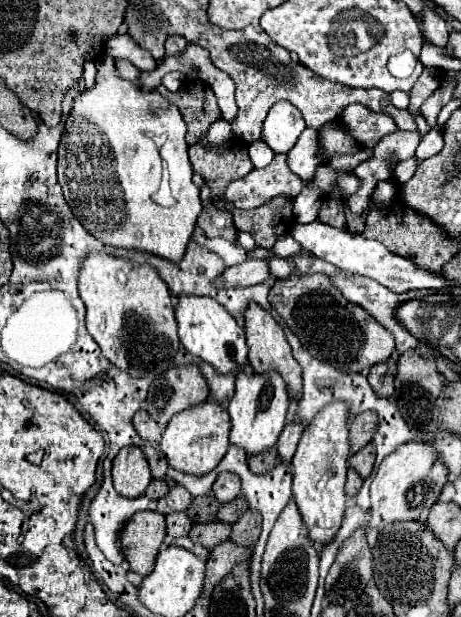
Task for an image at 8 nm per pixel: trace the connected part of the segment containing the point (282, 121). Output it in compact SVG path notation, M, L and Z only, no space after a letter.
M279 100L269 108L261 140L273 152L289 152L303 130L305 122L301 112L291 102Z

